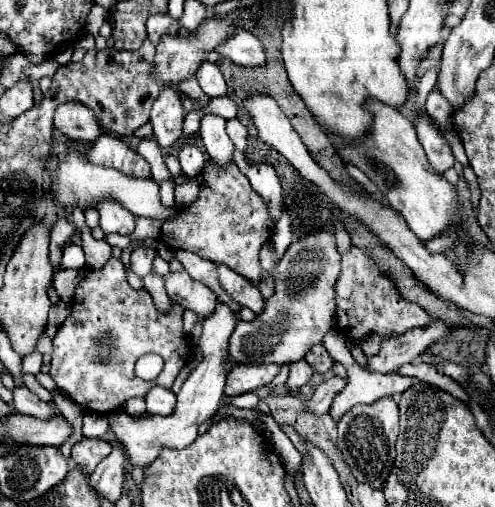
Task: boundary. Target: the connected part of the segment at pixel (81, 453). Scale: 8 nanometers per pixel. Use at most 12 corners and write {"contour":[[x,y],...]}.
{"contour":[[82,439],[72,447],[72,461],[86,475],[108,457],[104,439]]}

